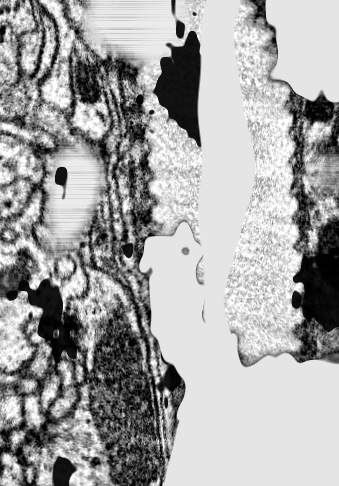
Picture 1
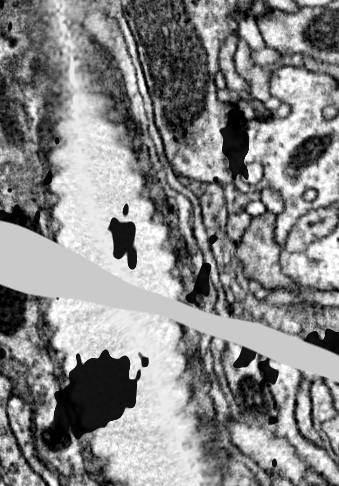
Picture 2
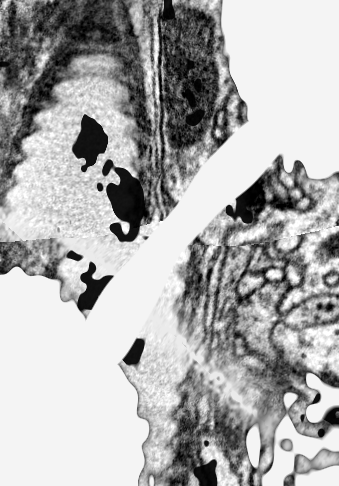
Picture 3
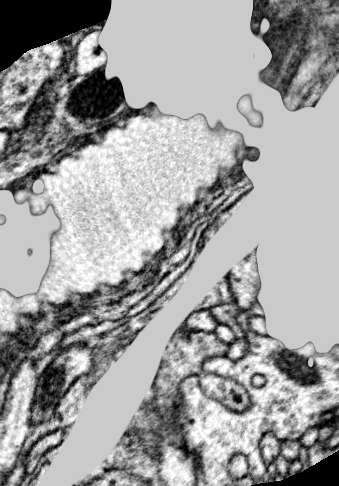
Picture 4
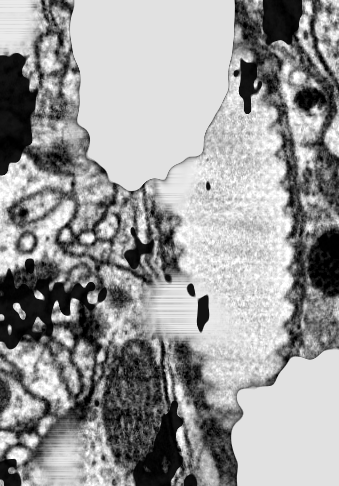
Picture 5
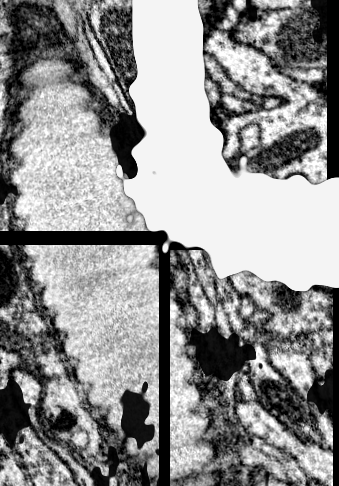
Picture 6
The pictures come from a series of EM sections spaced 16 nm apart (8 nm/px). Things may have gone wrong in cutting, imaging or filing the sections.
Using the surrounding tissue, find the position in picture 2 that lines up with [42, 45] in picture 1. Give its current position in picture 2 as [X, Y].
[311, 410]

